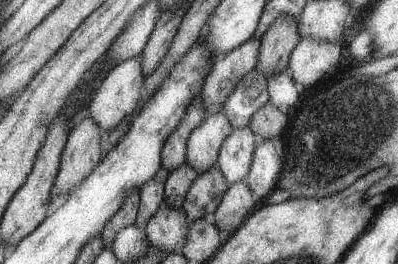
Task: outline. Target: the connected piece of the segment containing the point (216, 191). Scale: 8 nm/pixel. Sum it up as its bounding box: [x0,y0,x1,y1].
[182,166,230,222]

